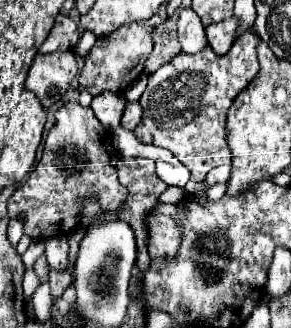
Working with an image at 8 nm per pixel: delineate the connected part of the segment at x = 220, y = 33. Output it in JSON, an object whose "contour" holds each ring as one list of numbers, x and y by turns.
{"contour":[[235,18,217,22,217,24,211,24,211,26,205,28,207,42,213,48,213,52,217,52,221,56,221,54,225,54,231,48,231,44,235,40,235,28,237,28,237,20]]}

